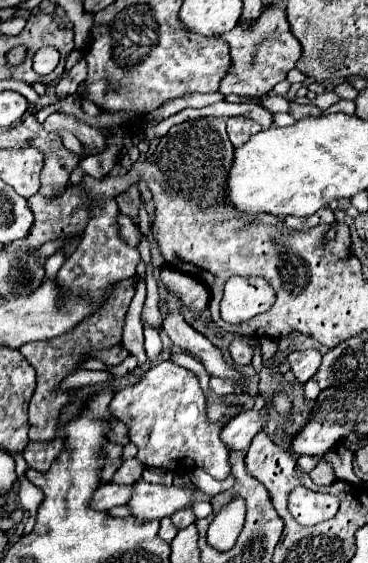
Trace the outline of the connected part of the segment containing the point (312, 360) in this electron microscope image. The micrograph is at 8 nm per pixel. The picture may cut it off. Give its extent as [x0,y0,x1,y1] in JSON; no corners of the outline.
[286,348,322,382]

